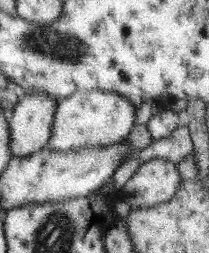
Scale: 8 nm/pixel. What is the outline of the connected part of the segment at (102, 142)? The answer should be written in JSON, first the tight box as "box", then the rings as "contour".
{"box":[46,88,136,152],"contour":[[[100,88],[74,91],[72,96],[57,101],[51,135],[46,148],[56,152],[68,152],[125,142],[135,124],[135,116],[136,106],[122,94],[104,92]]]}

